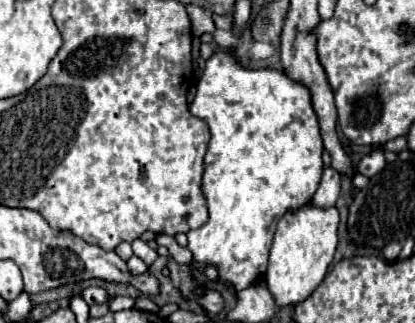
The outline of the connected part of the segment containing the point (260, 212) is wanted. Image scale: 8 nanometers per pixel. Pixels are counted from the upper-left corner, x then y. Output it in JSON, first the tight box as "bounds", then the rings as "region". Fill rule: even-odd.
{"bounds":[187,48,323,292],"region":[[[233,48],[217,50],[207,60],[207,66],[205,66],[205,70],[201,74],[199,84],[197,84],[195,100],[189,106],[189,110],[191,110],[193,116],[199,116],[199,118],[203,118],[209,124],[211,142],[209,142],[209,148],[207,148],[207,154],[205,154],[205,174],[203,174],[203,194],[207,196],[209,220],[201,228],[187,232],[187,238],[189,238],[187,248],[195,256],[195,266],[203,266],[203,264],[217,266],[221,280],[223,282],[233,282],[235,284],[235,290],[239,292],[239,290],[247,288],[249,284],[261,282],[265,278],[265,272],[267,272],[267,254],[271,250],[271,242],[273,242],[273,236],[275,236],[275,228],[277,228],[279,218],[287,210],[299,208],[299,206],[307,204],[307,200],[313,198],[313,194],[315,194],[315,190],[317,190],[317,186],[321,182],[321,172],[323,172],[323,160],[321,160],[321,154],[323,154],[321,128],[319,128],[319,122],[317,122],[317,114],[315,114],[313,106],[311,106],[311,92],[307,90],[307,86],[303,86],[303,82],[295,82],[295,80],[287,78],[283,74],[283,70],[275,70],[275,68],[245,68],[245,66],[241,66],[241,62],[235,56],[235,50]]]}

